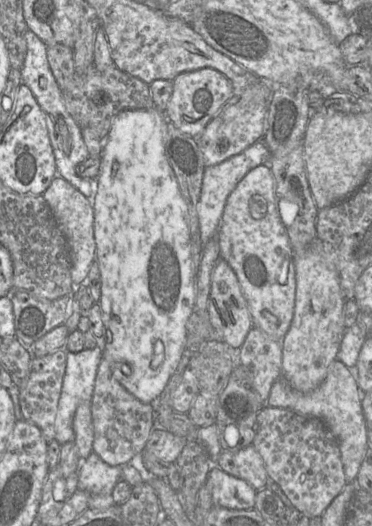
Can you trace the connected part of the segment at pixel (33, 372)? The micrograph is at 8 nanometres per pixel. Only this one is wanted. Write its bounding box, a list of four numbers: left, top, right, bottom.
[19,349,66,443]

